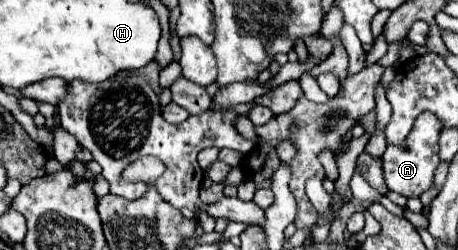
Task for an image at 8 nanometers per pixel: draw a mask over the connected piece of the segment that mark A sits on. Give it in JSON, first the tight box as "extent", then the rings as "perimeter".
{"extent":[382,112,440,198],"perimeter":[[[424,112],[422,116],[418,116],[418,120],[416,120],[416,124],[406,140],[408,142],[406,150],[398,148],[398,146],[386,148],[382,160],[384,160],[384,178],[386,178],[388,190],[404,194],[406,198],[414,198],[432,186],[434,170],[440,164],[440,160],[438,160],[438,136],[440,136],[438,120],[434,120],[434,116],[430,116],[430,112]]]}

